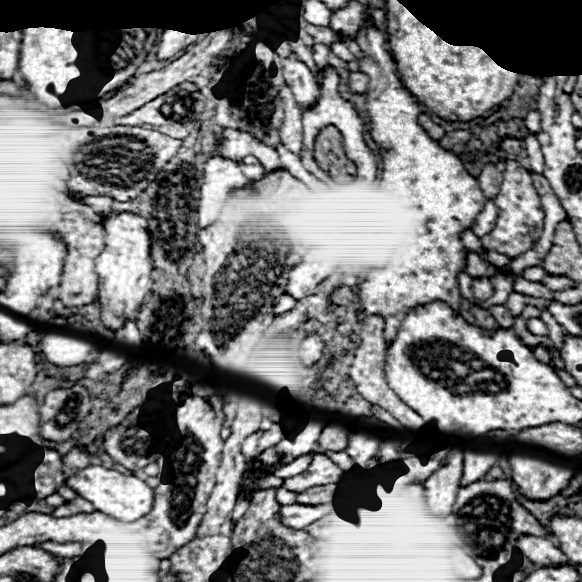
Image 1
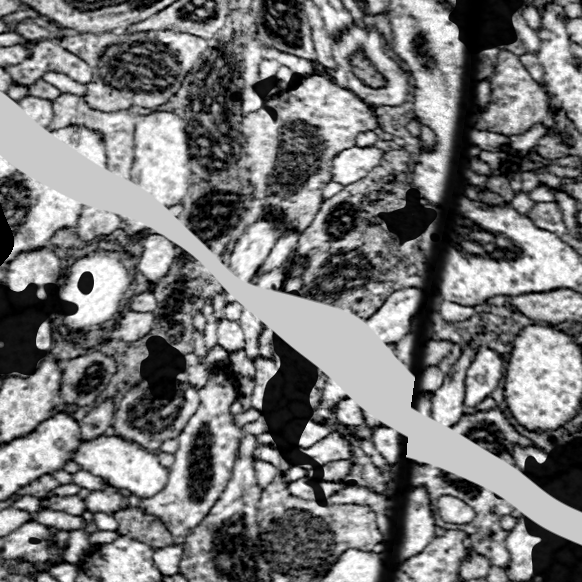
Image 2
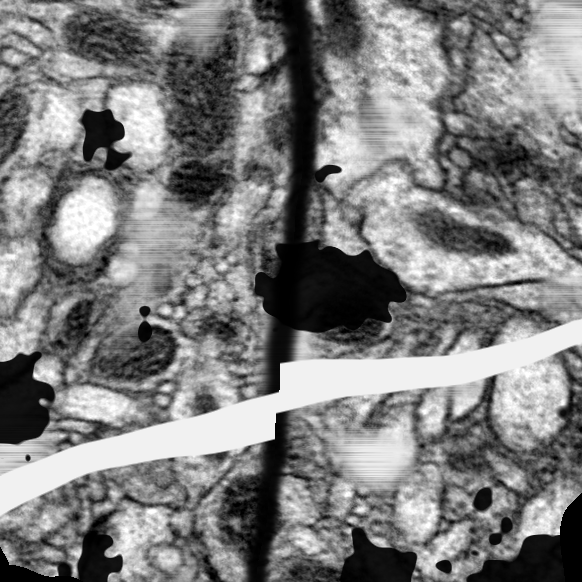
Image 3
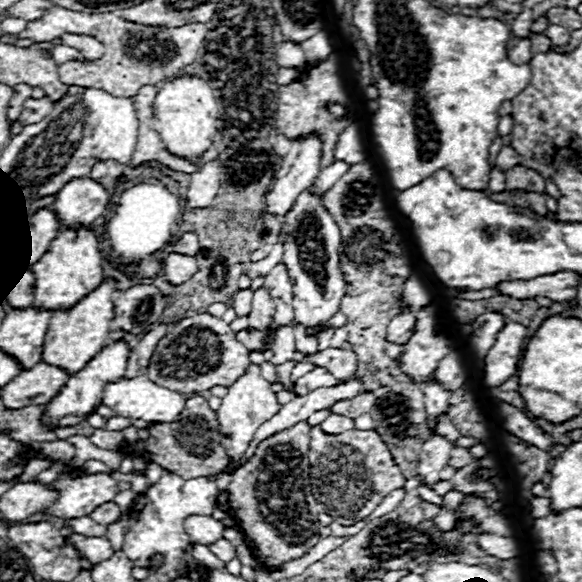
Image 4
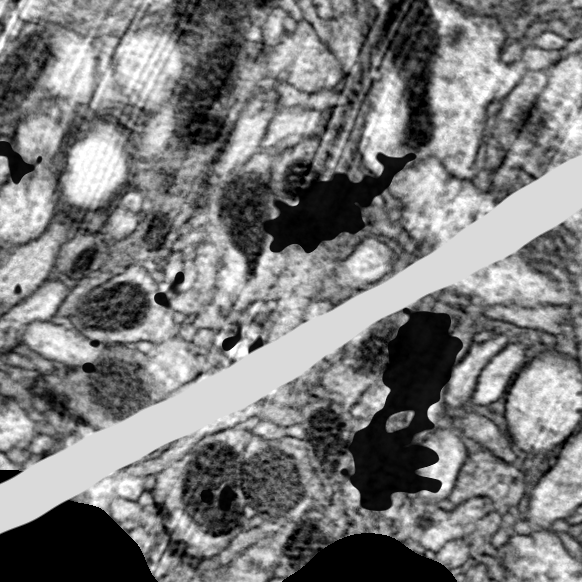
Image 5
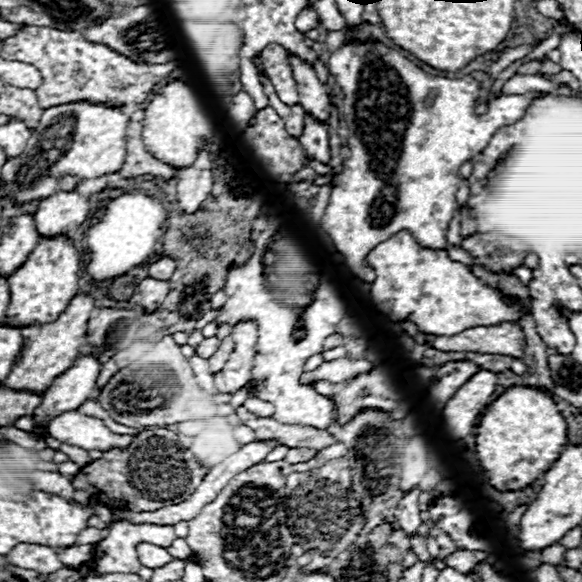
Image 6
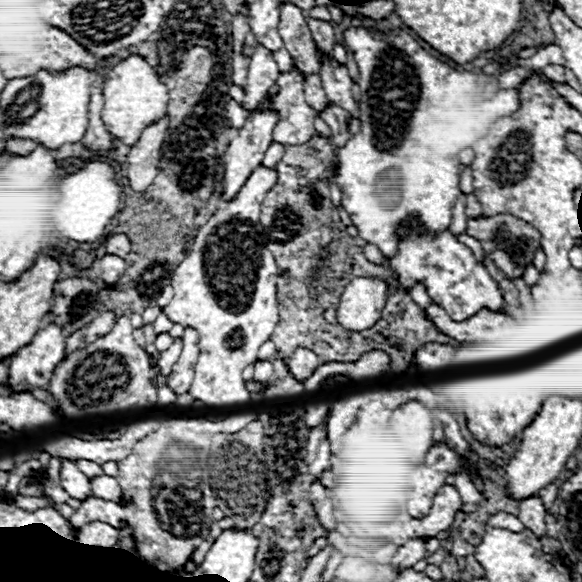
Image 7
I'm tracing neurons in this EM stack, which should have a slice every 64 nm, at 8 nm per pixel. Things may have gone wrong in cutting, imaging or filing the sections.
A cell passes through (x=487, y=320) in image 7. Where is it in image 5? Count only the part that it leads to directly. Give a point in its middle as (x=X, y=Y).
(x=543, y=318)

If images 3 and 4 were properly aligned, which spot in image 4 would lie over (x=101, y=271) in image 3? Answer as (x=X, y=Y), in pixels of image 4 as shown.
(x=158, y=275)

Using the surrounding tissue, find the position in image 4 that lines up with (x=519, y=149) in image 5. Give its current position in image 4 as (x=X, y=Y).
(x=532, y=153)

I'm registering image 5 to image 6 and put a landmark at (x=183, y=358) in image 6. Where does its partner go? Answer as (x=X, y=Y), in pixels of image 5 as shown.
(x=150, y=281)

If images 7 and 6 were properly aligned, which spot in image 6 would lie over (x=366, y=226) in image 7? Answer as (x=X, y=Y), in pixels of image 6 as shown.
(x=352, y=255)

